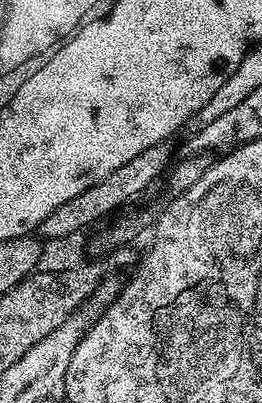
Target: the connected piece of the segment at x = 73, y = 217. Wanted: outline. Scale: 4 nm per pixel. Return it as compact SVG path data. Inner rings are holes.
M166 142L151 146L151 150L143 150L143 154L138 154L137 157L131 158L131 162L119 166L119 170L107 174L107 178L103 178L103 182L95 182L95 186L87 186L87 190L83 190L83 194L75 194L75 198L70 198L68 202L63 202L63 206L55 209L48 218L43 218L39 229L40 235L46 241L48 241L47 239L65 240L68 236L73 236L76 232L81 232L84 228L91 227L96 220L101 220L104 216L110 215L109 217L112 217L118 211L116 208L120 204L125 204L128 200L135 199L140 192L147 191L149 183L161 171L164 173L170 167L171 161L174 159L173 146L172 143Z

